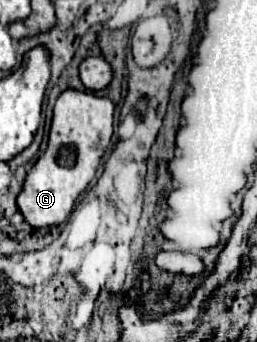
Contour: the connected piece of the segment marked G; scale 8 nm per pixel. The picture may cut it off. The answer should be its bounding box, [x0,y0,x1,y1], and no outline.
[16,90,114,228]

